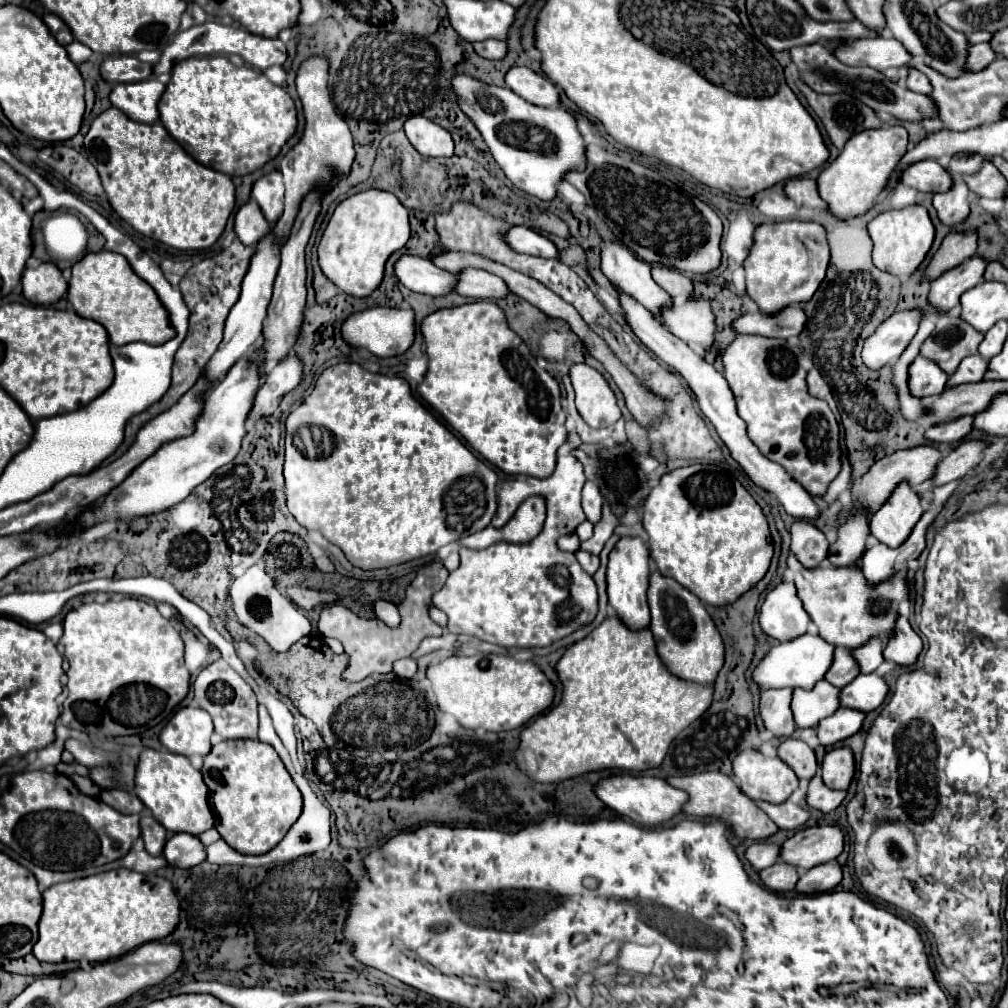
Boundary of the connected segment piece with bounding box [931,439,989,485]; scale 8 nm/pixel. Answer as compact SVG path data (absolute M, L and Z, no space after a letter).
M979 439L963 441L955 451L951 451L951 455L941 459L931 483L933 485L945 485L945 483L963 479L967 473L971 473L979 467L987 447L989 447L989 443L979 441Z

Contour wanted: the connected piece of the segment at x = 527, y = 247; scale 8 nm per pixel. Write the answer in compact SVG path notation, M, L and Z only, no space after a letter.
M523 225L511 227L505 233L505 241L517 253L527 253L527 255L545 257L545 259L559 257L559 251L557 251L557 247L551 239L547 239L545 235L539 235L535 229L529 229L529 227L523 227Z

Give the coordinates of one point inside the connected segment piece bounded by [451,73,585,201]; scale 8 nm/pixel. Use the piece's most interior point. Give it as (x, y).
(535, 146)

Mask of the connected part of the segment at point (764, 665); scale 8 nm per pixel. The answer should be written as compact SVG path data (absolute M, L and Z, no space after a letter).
M809 633L801 635L793 641L775 645L765 655L765 659L757 665L757 669L753 671L753 679L761 685L761 689L771 689L771 687L773 689L777 689L777 687L807 689L807 687L813 687L829 671L829 667L833 663L833 651L835 651L835 647L831 647L831 643L827 643L819 635L809 635Z

